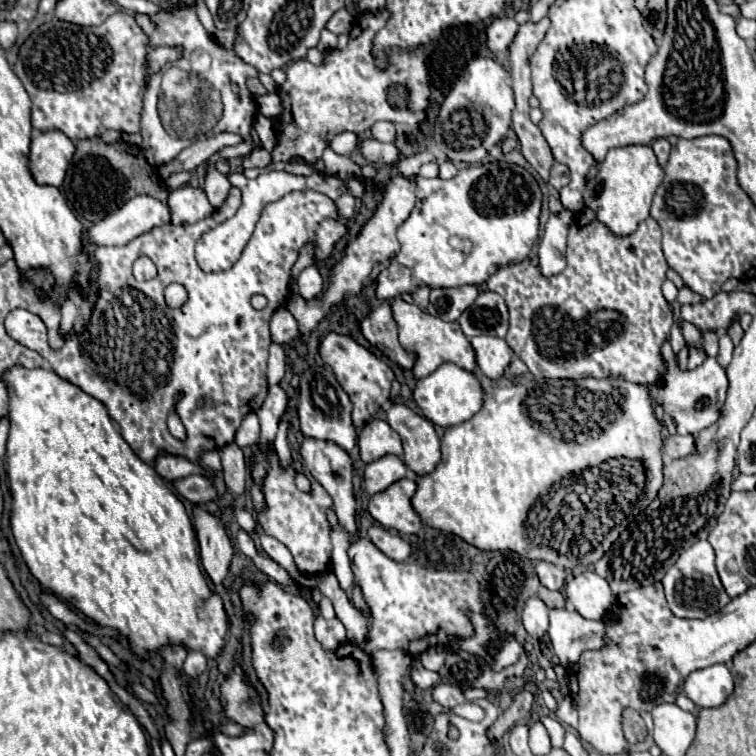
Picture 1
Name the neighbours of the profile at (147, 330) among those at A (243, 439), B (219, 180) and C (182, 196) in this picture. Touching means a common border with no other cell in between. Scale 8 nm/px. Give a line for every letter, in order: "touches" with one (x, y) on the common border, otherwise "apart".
A: touches (240, 424)
B: touches (224, 200)
C: touches (192, 222)

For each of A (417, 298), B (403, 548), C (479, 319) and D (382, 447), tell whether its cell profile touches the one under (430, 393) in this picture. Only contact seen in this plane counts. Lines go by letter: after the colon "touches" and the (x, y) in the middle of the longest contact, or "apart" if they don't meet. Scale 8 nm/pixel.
A: apart
B: apart
C: apart
D: apart

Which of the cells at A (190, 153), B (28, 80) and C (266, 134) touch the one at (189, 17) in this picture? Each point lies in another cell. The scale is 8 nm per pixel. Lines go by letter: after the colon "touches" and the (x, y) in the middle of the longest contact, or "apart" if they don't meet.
A: touches (231, 132)
B: touches (157, 45)
C: touches (253, 121)

